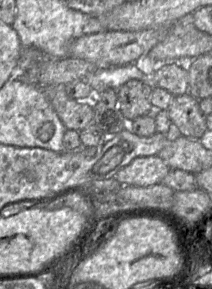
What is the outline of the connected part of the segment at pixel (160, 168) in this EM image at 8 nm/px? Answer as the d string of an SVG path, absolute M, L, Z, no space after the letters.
M142 156L121 168L114 178L122 186L147 187L160 184L170 167L158 156Z

